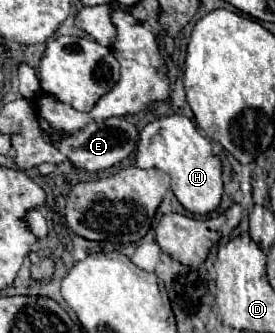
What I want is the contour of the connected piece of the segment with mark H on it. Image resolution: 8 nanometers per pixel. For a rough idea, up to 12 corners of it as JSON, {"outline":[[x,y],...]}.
{"outline":[[183,114],[149,122],[139,168],[161,168],[193,214],[223,196],[223,164]]}

